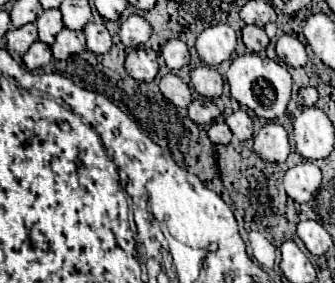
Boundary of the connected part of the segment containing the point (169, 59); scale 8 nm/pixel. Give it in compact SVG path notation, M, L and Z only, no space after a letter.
M172 38L172 40L166 42L166 46L162 50L162 56L164 56L164 62L170 70L180 70L190 62L188 46L178 38Z

